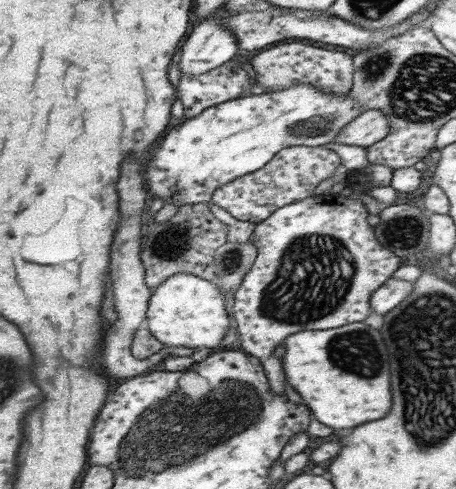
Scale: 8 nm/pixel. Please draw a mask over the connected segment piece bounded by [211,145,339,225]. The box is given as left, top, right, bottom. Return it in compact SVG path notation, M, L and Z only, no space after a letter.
M324 145L287 147L271 159L268 166L253 174L233 179L233 182L225 183L217 188L211 203L221 205L237 220L258 225L281 208L297 203L303 198L311 198L313 188L321 180L330 177L337 166L339 166L339 155Z

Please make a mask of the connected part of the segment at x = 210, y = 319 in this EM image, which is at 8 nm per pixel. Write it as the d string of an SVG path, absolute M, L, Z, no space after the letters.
M192 273L173 277L155 290L147 319L149 330L163 345L202 348L202 355L224 349L221 342L233 326L227 312L227 299L217 282Z

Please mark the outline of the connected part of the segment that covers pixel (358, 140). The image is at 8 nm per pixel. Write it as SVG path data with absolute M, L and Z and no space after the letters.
M365 109L356 119L339 132L333 141L337 144L367 147L385 138L389 132L389 123L381 111Z

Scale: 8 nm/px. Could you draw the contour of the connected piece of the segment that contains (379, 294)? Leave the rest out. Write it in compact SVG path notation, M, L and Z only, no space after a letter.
M389 277L369 294L369 309L375 314L384 315L391 308L395 308L399 302L405 300L405 296L411 290L413 290L411 281Z

